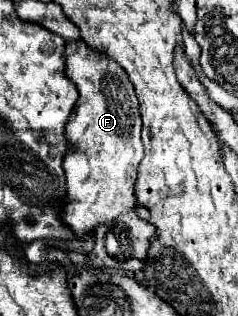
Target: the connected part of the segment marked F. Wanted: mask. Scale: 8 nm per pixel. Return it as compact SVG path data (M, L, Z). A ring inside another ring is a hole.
M79 40L67 42L65 64L71 82L77 84L79 100L65 126L65 138L71 150L67 150L63 158L67 204L61 212L61 220L77 238L85 240L97 226L107 224L137 206L137 166L143 160L141 114L131 80L121 66L111 62L111 58L95 54L95 50Z

